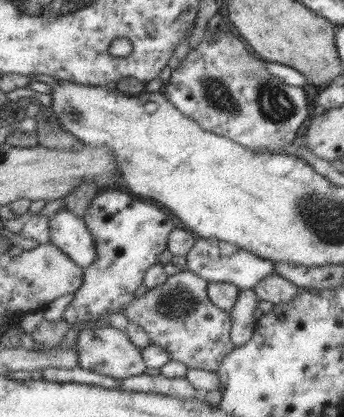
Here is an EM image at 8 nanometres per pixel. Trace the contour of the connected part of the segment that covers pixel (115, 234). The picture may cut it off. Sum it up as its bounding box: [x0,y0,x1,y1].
[62,188,174,324]

